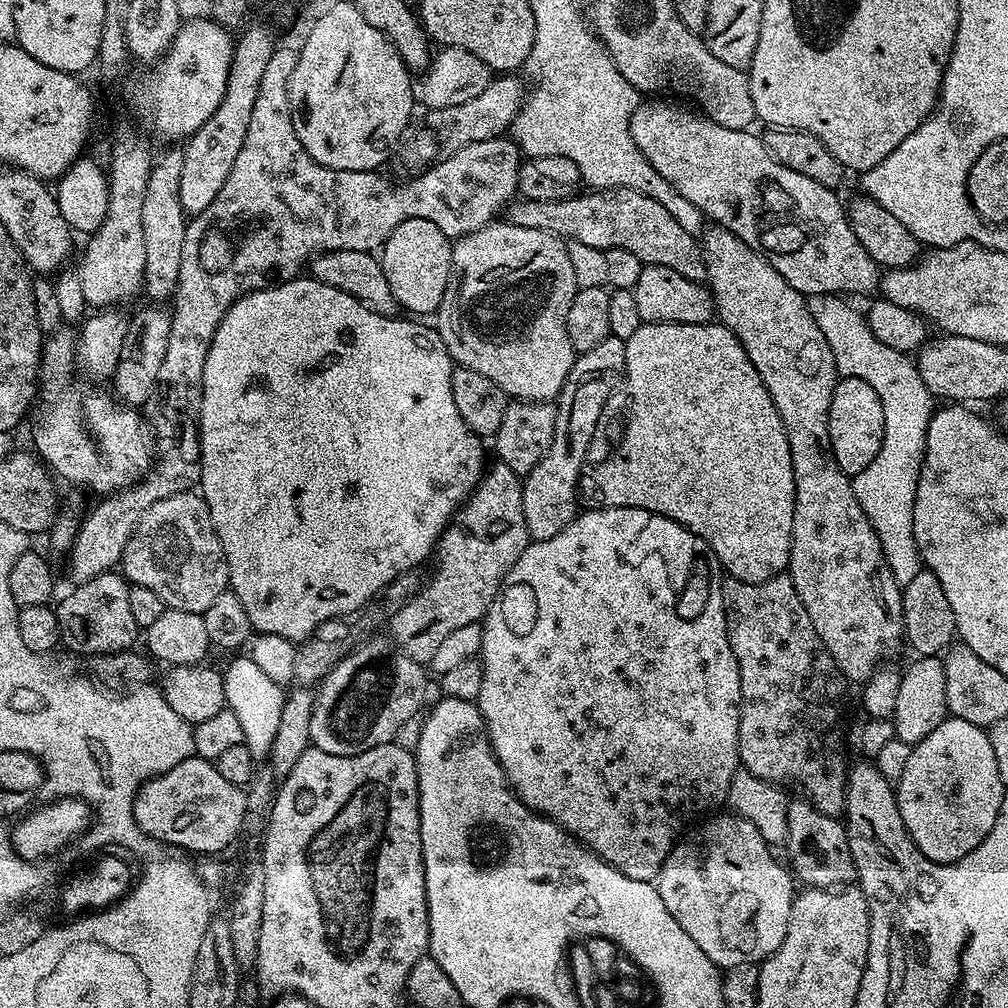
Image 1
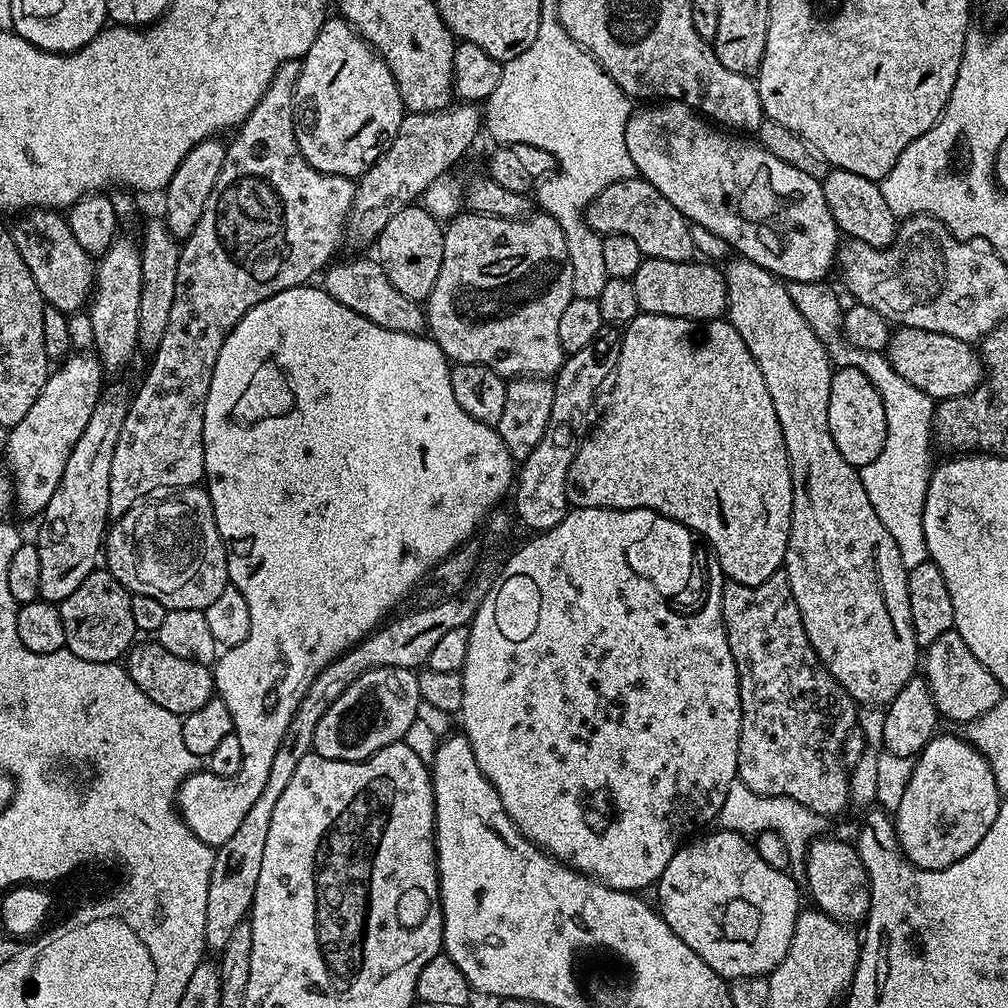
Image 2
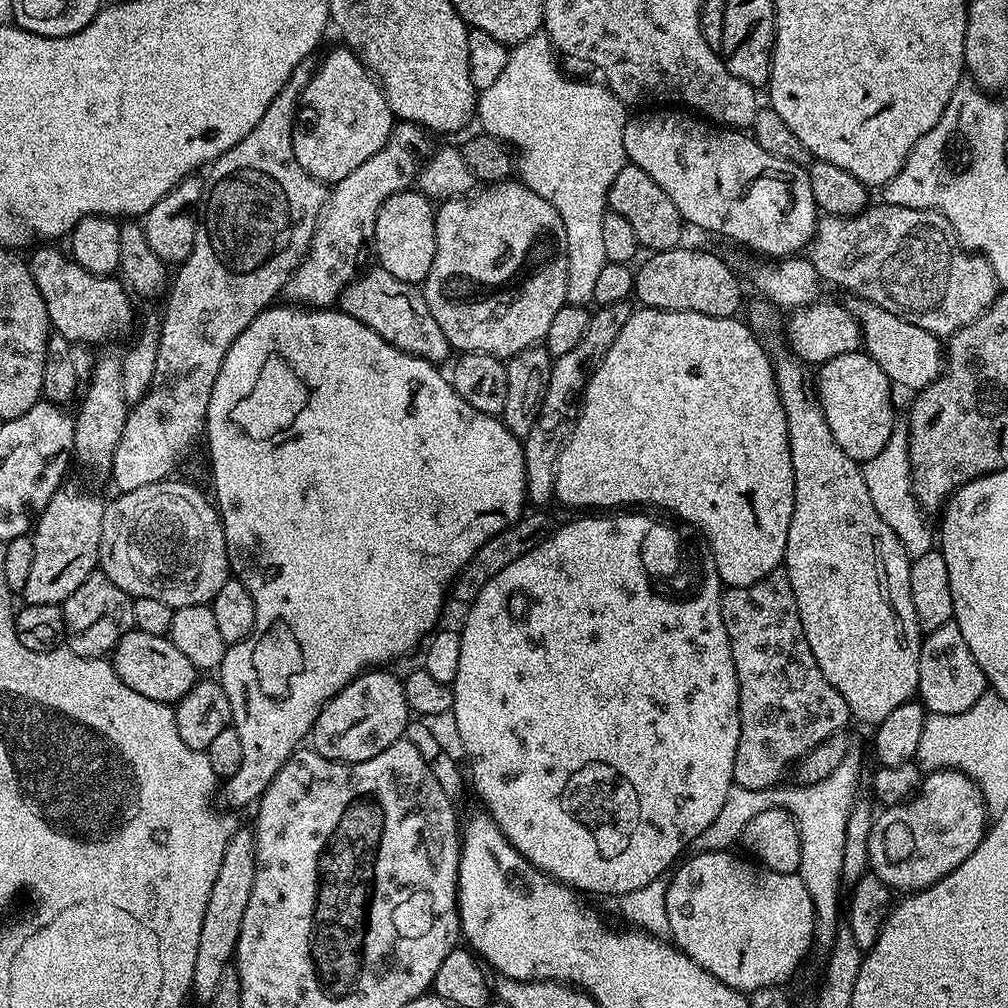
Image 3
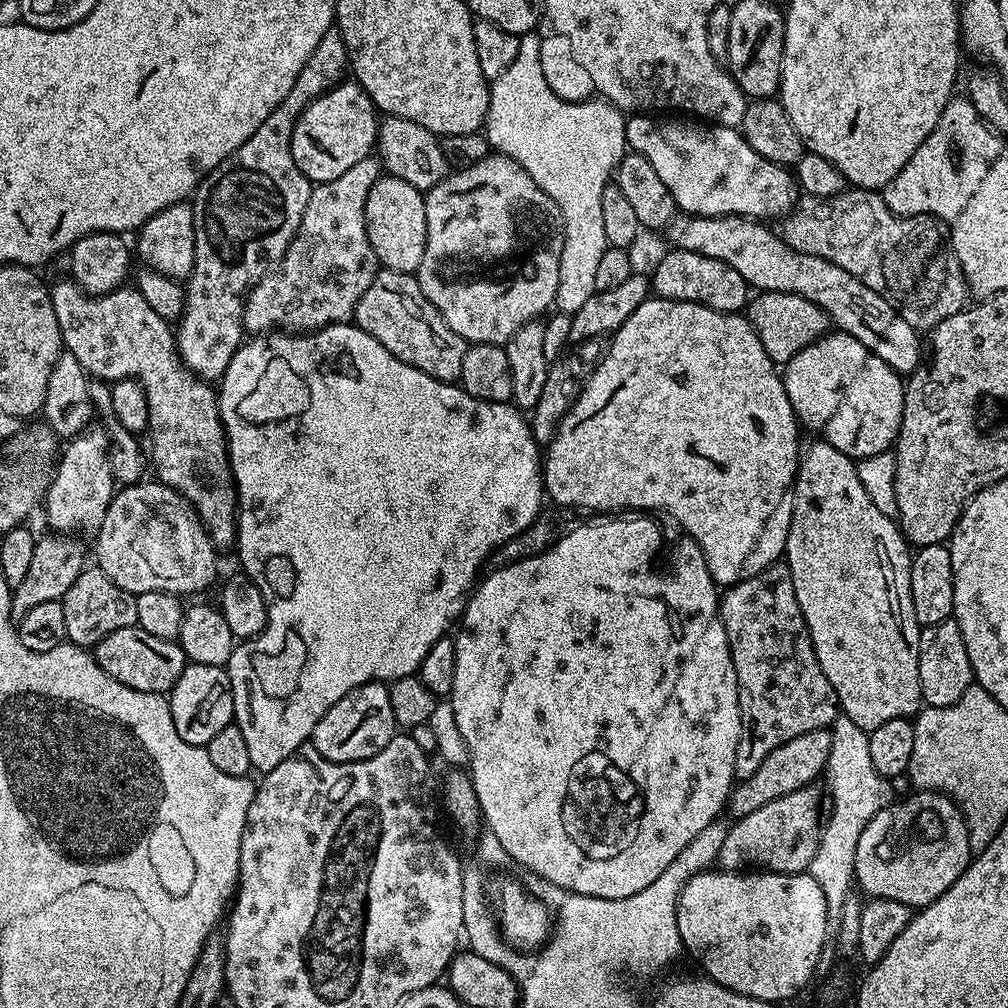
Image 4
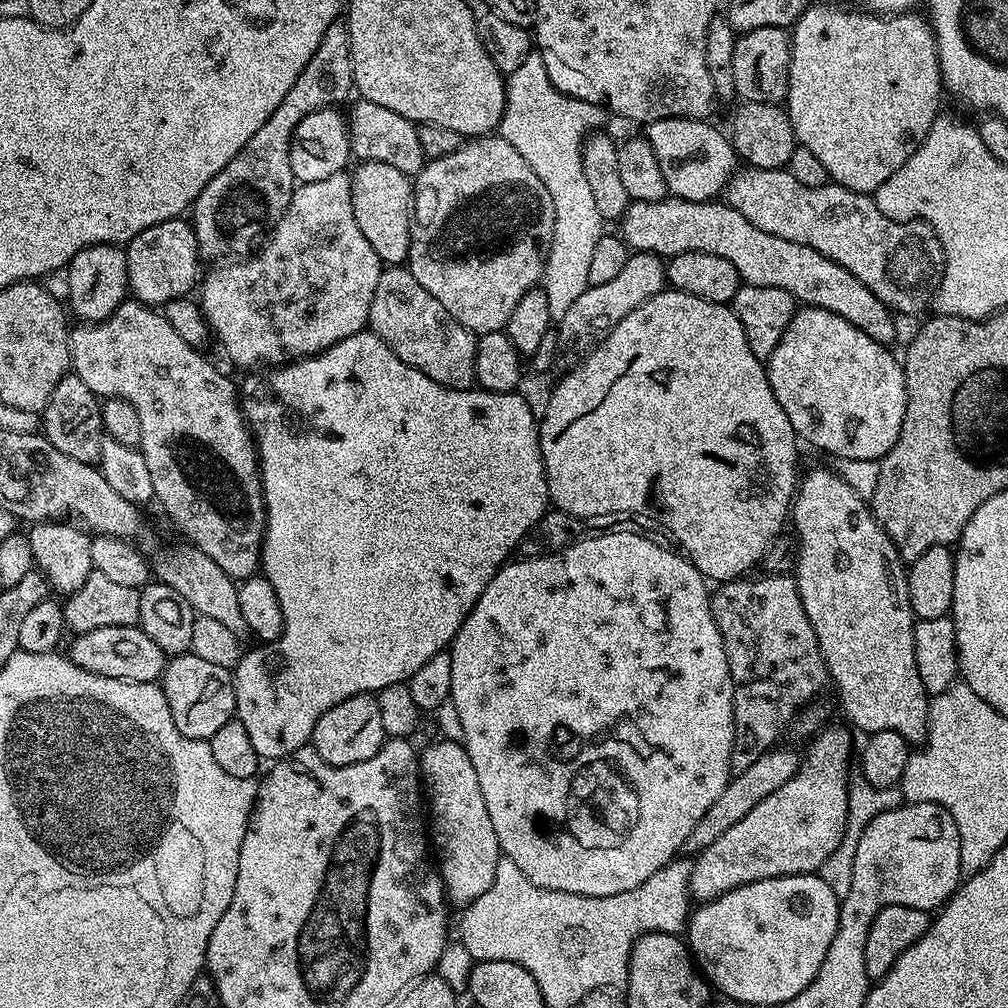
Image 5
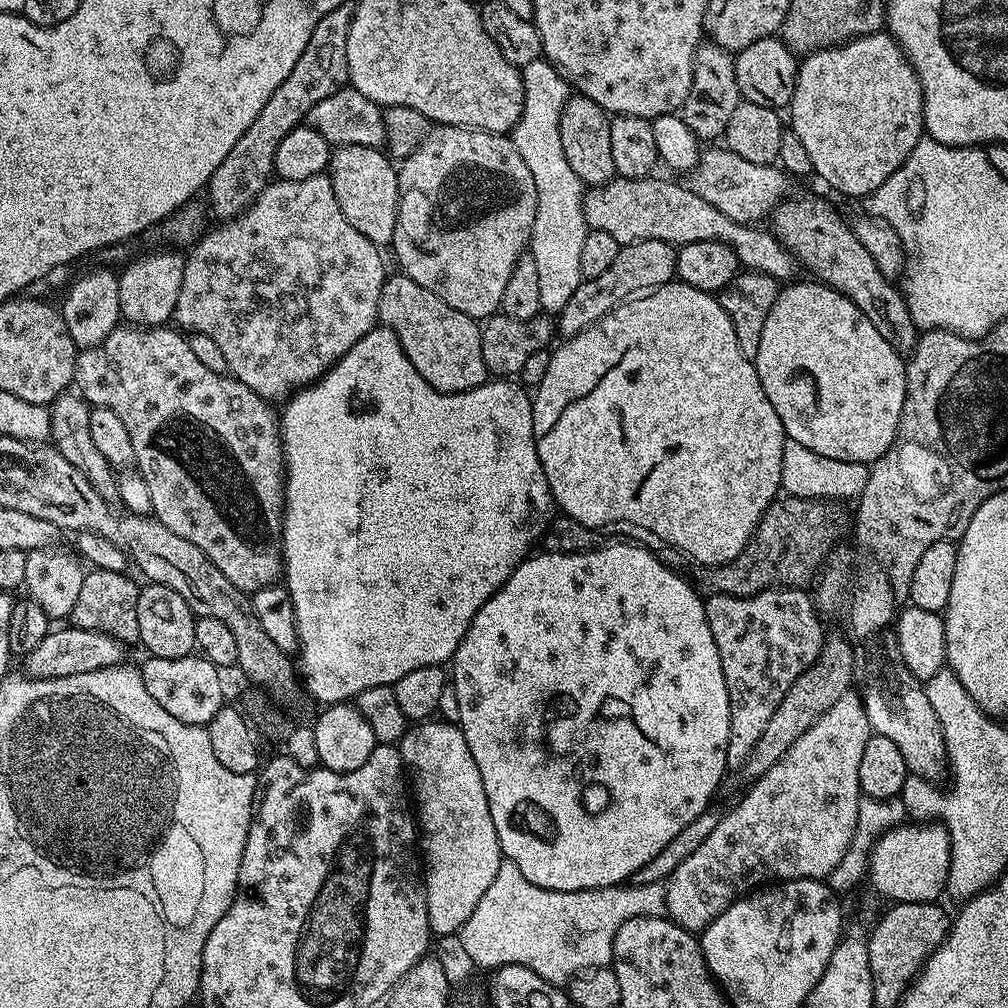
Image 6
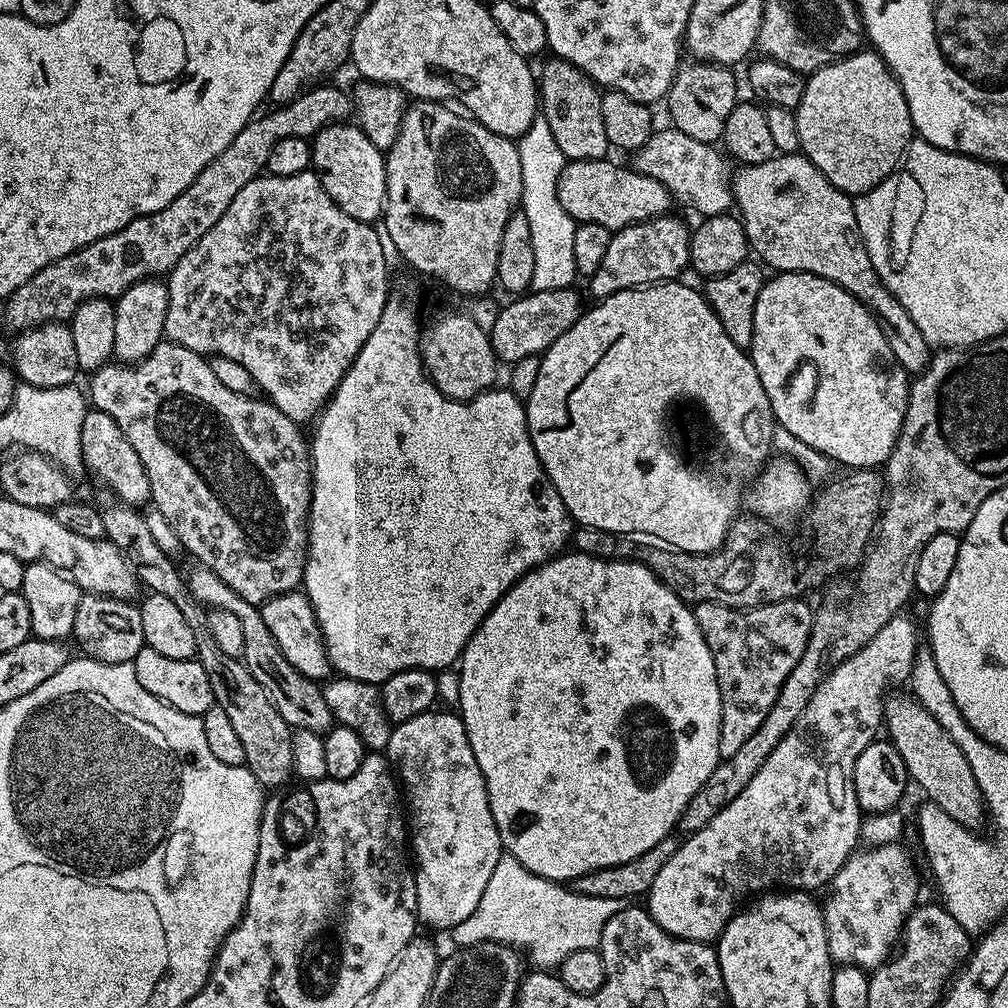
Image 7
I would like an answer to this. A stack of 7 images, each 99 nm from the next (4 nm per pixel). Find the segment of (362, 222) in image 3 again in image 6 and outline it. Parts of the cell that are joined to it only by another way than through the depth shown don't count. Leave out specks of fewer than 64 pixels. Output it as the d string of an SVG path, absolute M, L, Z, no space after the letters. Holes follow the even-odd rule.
M321 174L305 180L277 179L262 190L260 197L243 216L238 216L236 219L221 223L216 227L220 228L214 229L213 232L205 231L195 247L191 249L193 252L187 253L182 294L178 296L174 320L181 329L188 328L184 330L189 333L206 334L206 338L213 340L217 344L218 350L222 350L222 354L226 354L228 372L246 386L250 386L250 390L254 390L254 394L258 394L262 399L269 402L277 402L276 400L284 402L297 390L315 384L365 334L377 327L380 314L378 298L382 294L382 286L386 279L384 260L380 257L381 249L372 244L370 238L366 238L366 234L358 234L358 230L354 230L354 226L350 226L350 222L346 222L346 214L342 214L342 206L338 206L338 198L334 196L331 175Z

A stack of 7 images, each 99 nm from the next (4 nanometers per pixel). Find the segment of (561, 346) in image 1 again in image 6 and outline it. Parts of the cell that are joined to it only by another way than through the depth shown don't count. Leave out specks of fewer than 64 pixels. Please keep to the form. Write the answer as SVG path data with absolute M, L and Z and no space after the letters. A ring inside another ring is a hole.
M452 124L436 126L429 131L423 143L403 157L404 165L398 168L400 178L400 209L396 219L396 232L392 235L391 247L396 248L396 260L400 263L399 271L409 276L418 286L426 286L430 294L438 294L442 302L454 306L462 314L477 322L487 321L501 311L504 295L512 275L516 273L516 265L520 263L532 239L534 218L538 214L538 190L534 186L534 174L530 174L530 166L522 159L522 154L514 146L511 135L499 132L481 132L475 128L455 128Z

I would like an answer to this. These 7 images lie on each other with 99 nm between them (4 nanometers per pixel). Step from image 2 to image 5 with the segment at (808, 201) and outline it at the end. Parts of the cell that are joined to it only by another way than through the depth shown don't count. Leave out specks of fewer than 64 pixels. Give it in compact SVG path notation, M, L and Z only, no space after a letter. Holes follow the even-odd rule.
M671 116L647 125L646 138L662 166L665 189L682 200L711 200L725 191L738 164L731 139L704 118Z

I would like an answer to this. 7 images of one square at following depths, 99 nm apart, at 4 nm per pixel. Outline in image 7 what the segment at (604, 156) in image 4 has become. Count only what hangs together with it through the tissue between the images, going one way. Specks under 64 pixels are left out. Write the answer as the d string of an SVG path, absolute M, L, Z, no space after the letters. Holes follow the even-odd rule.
M540 114L536 121L526 130L526 134L519 137L516 149L518 162L522 162L522 194L520 208L526 214L526 222L530 222L530 242L534 242L534 276L531 291L562 290L573 287L578 280L576 263L574 262L574 234L577 221L573 220L566 210L562 210L562 202L558 202L558 178L562 174L566 163L562 150L558 150L558 142L554 142L554 134L550 134L550 122Z

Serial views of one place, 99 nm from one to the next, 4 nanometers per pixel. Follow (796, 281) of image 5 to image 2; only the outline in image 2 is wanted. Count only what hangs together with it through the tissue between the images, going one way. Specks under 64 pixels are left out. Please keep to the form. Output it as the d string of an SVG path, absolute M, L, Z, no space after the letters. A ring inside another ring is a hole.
M897 327L888 339L886 355L890 366L894 366L906 382L918 386L918 390L934 402L973 392L984 378L979 351L969 341L950 338L950 334L938 334L934 330Z

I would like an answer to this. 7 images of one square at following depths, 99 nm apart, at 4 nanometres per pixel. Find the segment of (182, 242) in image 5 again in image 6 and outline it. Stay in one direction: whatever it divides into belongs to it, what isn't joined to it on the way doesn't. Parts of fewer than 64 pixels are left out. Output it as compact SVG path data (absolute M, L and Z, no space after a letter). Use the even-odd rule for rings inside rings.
M152 252L149 256L140 256L120 277L120 314L129 325L145 328L159 328L167 325L176 315L178 296L182 294L184 266L186 260L176 252Z

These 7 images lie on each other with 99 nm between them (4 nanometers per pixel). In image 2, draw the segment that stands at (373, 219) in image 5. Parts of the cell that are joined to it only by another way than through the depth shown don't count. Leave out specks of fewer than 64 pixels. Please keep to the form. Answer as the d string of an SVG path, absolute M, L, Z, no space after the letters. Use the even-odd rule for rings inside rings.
M413 206L398 210L390 222L382 229L374 245L378 263L384 268L386 278L394 282L394 290L406 294L406 298L417 302L427 301L428 295L434 290L434 282L438 282L438 270L442 270L442 242L444 241L444 228L441 221L435 220L422 206Z

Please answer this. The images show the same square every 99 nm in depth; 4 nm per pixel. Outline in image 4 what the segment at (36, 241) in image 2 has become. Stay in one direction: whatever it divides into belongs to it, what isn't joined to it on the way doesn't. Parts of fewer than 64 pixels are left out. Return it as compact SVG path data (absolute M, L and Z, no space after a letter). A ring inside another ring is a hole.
M65 278L60 280L50 288L52 294L52 305L54 306L54 318L58 318L58 330L62 334L62 342L64 348L72 354L81 366L85 369L89 377L96 377L107 382L115 382L117 380L137 380L142 386L142 390L146 394L146 402L150 406L150 418L148 419L147 435L152 436L152 458L150 454L150 464L156 467L154 473L155 479L159 483L170 486L178 494L182 494L182 498L186 498L186 502L190 502L190 506L194 506L194 510L200 515L200 521L203 522L205 530L208 531L208 537L212 539L212 543L217 549L231 549L236 543L236 513L238 505L236 503L236 484L232 480L232 463L228 461L228 439L224 436L224 427L220 421L220 401L218 392L209 381L202 380L195 376L181 360L178 350L176 349L176 338L174 328L169 321L158 318L158 314L154 314L154 310L146 302L146 298L142 298L142 294L134 286L121 286L115 288L112 292L107 292L101 296L89 296L87 292L83 292L76 285L75 280Z

